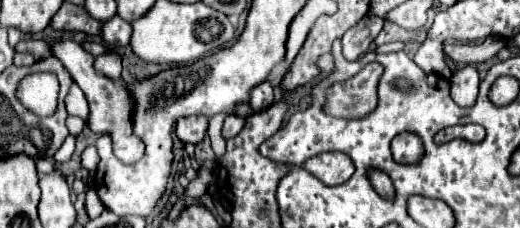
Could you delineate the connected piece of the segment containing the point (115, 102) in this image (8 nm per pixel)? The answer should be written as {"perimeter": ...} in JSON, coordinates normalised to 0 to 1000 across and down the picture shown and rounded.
{"perimeter":[[[119,175],[119,184],[108,184],[100,211],[96,211],[100,246],[108,246],[123,289],[127,307],[135,316],[138,351],[154,377],[154,395],[162,404],[165,439],[169,439],[169,465],[173,465],[173,500],[169,500],[169,526],[165,526],[165,553],[181,579],[181,588],[212,588],[215,614],[219,614],[219,675],[242,711],[242,719],[254,719],[254,711],[265,711],[277,675],[277,623],[258,596],[254,579],[254,482],[258,482],[258,447],[238,377],[238,360],[212,360],[212,342],[204,342],[200,325],[185,316],[181,307],[181,246],[169,237],[150,184],[142,175]]]}

